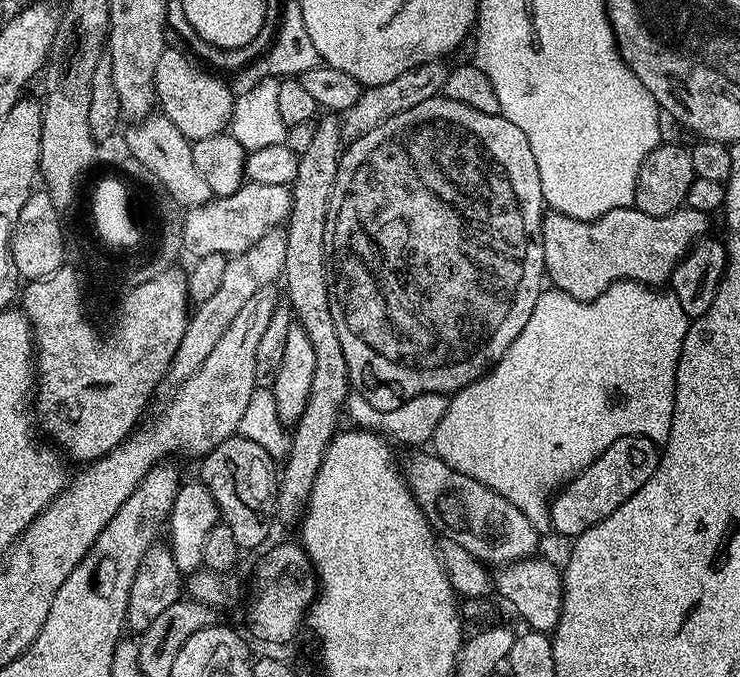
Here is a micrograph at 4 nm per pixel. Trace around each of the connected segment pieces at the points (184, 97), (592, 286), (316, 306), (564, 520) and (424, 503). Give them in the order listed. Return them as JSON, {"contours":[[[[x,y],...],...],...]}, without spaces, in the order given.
{"contours":[[[[168,46],[162,58],[158,58],[158,70],[154,74],[158,108],[189,141],[210,138],[229,127],[234,97],[227,79],[219,80],[215,71],[201,66],[187,51],[184,52]]],[[[635,206],[612,208],[606,214],[592,219],[570,218],[561,212],[549,211],[542,222],[542,250],[544,251],[544,271],[547,279],[552,280],[553,289],[570,294],[575,300],[598,298],[610,285],[619,280],[637,280],[649,286],[664,286],[669,283],[688,249],[697,240],[707,237],[709,213],[694,210],[687,206],[674,210],[665,216],[642,214]]],[[[324,114],[315,121],[314,138],[310,147],[299,153],[298,174],[290,185],[292,208],[288,212],[284,232],[286,262],[282,284],[288,287],[286,300],[302,330],[306,330],[306,338],[310,338],[310,347],[314,349],[314,382],[310,382],[310,398],[306,402],[306,410],[302,410],[302,418],[298,418],[291,429],[288,454],[278,472],[276,516],[292,522],[299,521],[304,515],[314,478],[318,476],[318,466],[322,466],[322,458],[341,427],[340,412],[342,416],[350,394],[346,354],[342,350],[342,342],[338,342],[334,314],[330,314],[328,255],[324,245],[326,214],[330,210],[330,198],[334,194],[342,155],[340,121],[341,117],[336,114]]],[[[627,436],[618,438],[614,446],[607,450],[593,462],[589,468],[578,473],[573,480],[569,480],[555,496],[550,505],[550,528],[554,533],[561,532],[567,538],[575,538],[582,535],[590,526],[602,522],[630,494],[634,494],[654,474],[654,470],[660,461],[661,449],[650,438],[641,436]]],[[[431,451],[417,452],[420,452],[417,456],[409,458],[408,465],[403,465],[404,479],[428,523],[439,531],[441,528],[447,539],[458,542],[462,550],[485,566],[516,564],[520,560],[527,560],[537,551],[536,543],[542,540],[541,533],[537,532],[530,518],[526,518],[526,514],[514,506],[514,502],[506,502],[502,494],[454,470]]]]}

